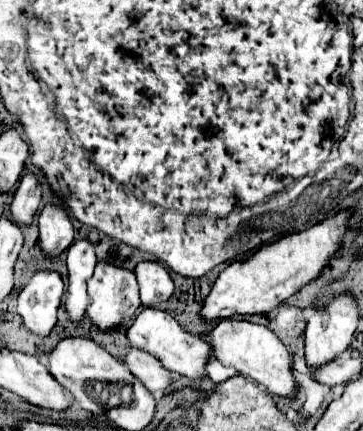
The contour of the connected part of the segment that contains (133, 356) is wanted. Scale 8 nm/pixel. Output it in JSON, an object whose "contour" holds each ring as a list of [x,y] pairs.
{"contour":[[[134,347],[128,349],[124,365],[128,365],[128,369],[136,377],[140,377],[140,381],[144,381],[144,385],[152,393],[166,393],[174,381],[170,371],[164,369],[156,357],[152,357],[150,353],[144,353],[140,349],[134,349]]]}

